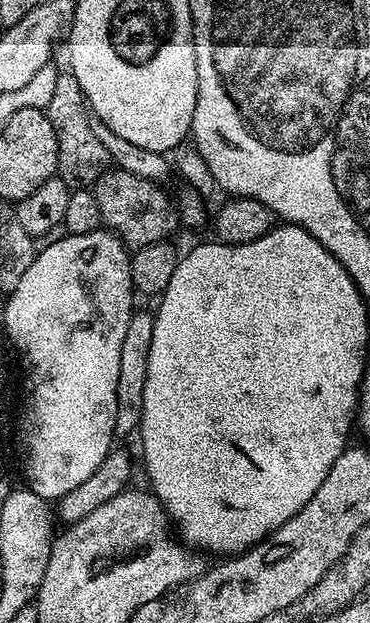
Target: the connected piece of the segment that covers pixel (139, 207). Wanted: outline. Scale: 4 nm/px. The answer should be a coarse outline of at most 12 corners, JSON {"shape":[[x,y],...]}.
{"shape":[[108,168],[93,187],[103,226],[128,248],[181,219],[158,181]]}

